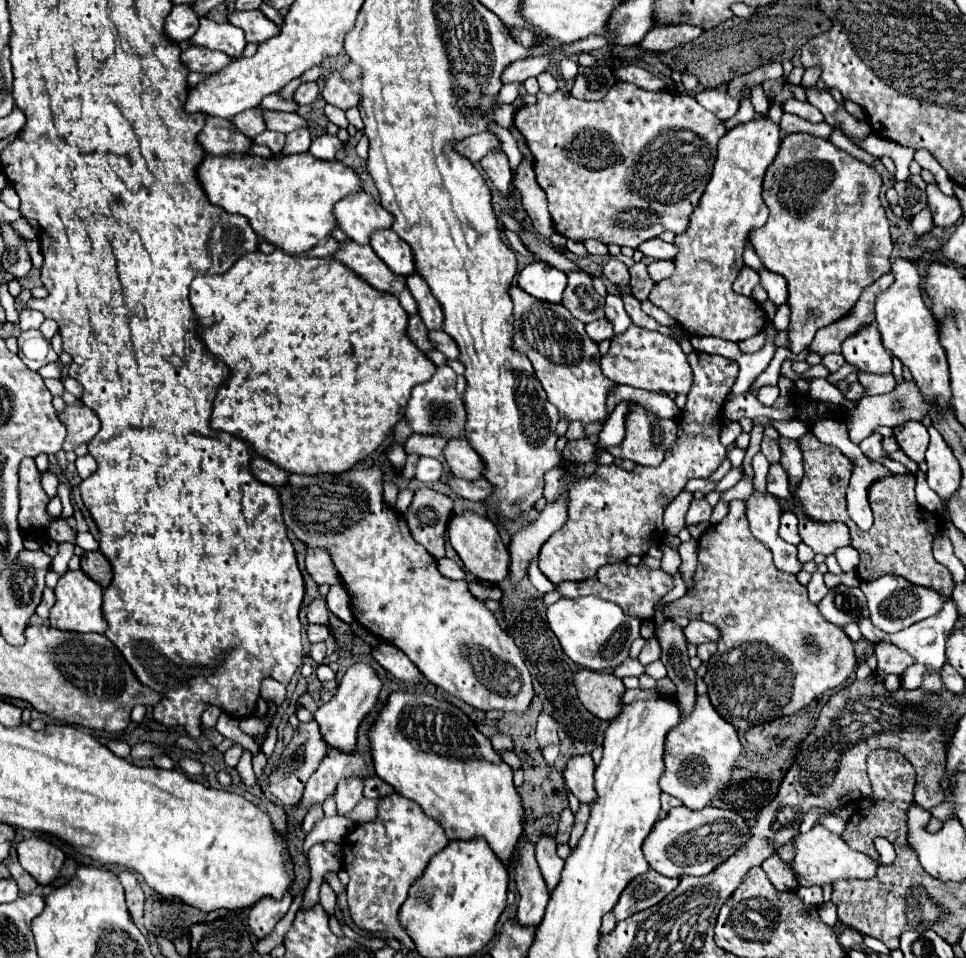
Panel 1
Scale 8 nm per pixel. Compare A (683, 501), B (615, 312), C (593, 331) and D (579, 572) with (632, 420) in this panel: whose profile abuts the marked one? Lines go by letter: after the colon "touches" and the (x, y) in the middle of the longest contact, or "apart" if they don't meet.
A: apart
B: apart
C: apart
D: touches (665, 450)

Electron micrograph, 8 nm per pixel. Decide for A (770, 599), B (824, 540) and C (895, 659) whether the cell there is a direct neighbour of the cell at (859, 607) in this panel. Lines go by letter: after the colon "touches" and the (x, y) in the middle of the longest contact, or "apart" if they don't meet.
A: touches (827, 619)
B: apart
C: apart

